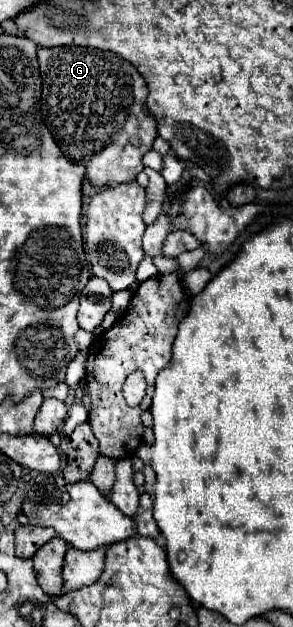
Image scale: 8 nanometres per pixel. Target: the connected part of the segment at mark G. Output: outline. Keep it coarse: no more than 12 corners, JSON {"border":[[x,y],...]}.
{"border":[[38,49],[42,115],[92,185],[130,183],[158,137],[140,73]]}

